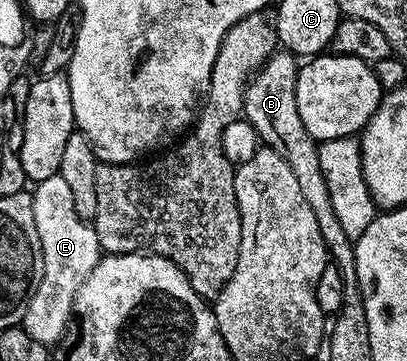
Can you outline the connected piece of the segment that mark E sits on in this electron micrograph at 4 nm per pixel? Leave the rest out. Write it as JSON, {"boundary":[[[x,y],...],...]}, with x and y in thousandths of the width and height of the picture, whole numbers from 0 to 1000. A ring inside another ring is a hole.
{"boundary":[[[147,476],[88,507],[76,535],[86,632],[106,687],[106,776],[96,776],[96,798],[86,820],[76,820],[76,842],[66,842],[57,900],[66,920],[76,920],[76,931],[86,931],[86,942],[133,953],[157,931],[167,903],[172,911],[189,812],[204,798],[214,765],[224,765],[233,731],[253,712],[253,695],[238,662],[238,640],[216,612],[201,609],[194,587],[184,587],[174,521]]]}

